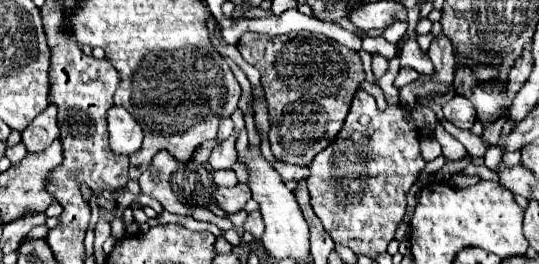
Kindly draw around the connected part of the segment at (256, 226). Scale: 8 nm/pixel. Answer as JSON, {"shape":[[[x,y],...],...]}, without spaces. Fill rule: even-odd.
{"shape":[[[258,211],[248,213],[248,219],[246,219],[246,223],[242,225],[242,229],[244,229],[244,231],[250,231],[256,239],[260,239],[260,235],[264,233],[264,223],[262,223],[262,219],[260,219],[260,213],[258,213]]]}

